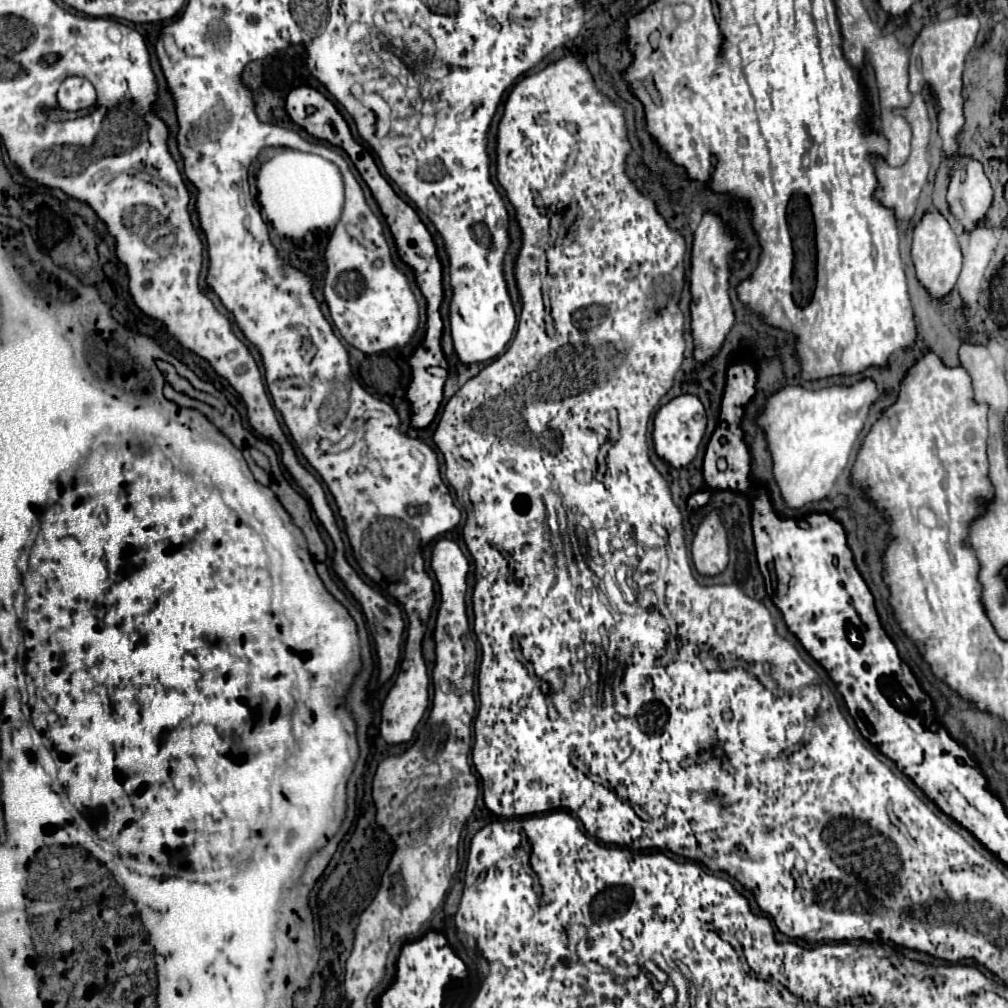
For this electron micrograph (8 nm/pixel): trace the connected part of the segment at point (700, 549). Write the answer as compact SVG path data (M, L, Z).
M712 510L698 526L692 542L692 560L700 574L716 576L724 572L728 564L728 534L720 510Z

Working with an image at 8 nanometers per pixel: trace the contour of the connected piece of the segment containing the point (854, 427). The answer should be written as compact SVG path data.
M864 378L852 386L830 386L820 390L786 386L766 400L758 424L766 430L774 478L788 506L800 508L808 502L826 498L832 492L878 396L878 384Z

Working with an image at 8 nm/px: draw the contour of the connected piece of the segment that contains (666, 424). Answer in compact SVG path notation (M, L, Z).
M682 394L664 404L654 418L654 448L660 458L670 462L674 468L688 466L698 452L698 446L706 432L706 408L694 394Z

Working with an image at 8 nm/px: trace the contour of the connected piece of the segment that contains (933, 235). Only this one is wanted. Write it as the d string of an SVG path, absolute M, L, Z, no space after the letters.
M926 212L922 222L914 228L912 260L916 266L916 278L926 288L930 298L942 300L954 290L960 268L962 268L962 252L960 252L956 232L952 230L952 226L946 222L946 218L940 212Z

